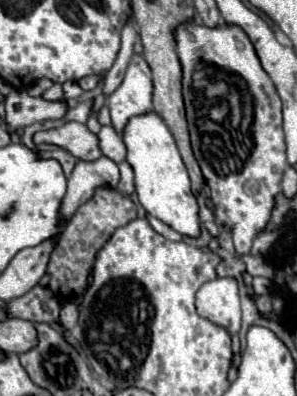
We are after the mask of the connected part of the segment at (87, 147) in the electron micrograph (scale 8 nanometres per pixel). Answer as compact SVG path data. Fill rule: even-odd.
M65 123L59 129L51 131L39 131L35 133L35 143L55 143L67 151L71 151L77 159L95 161L101 155L99 149L99 137L87 129L83 123Z

